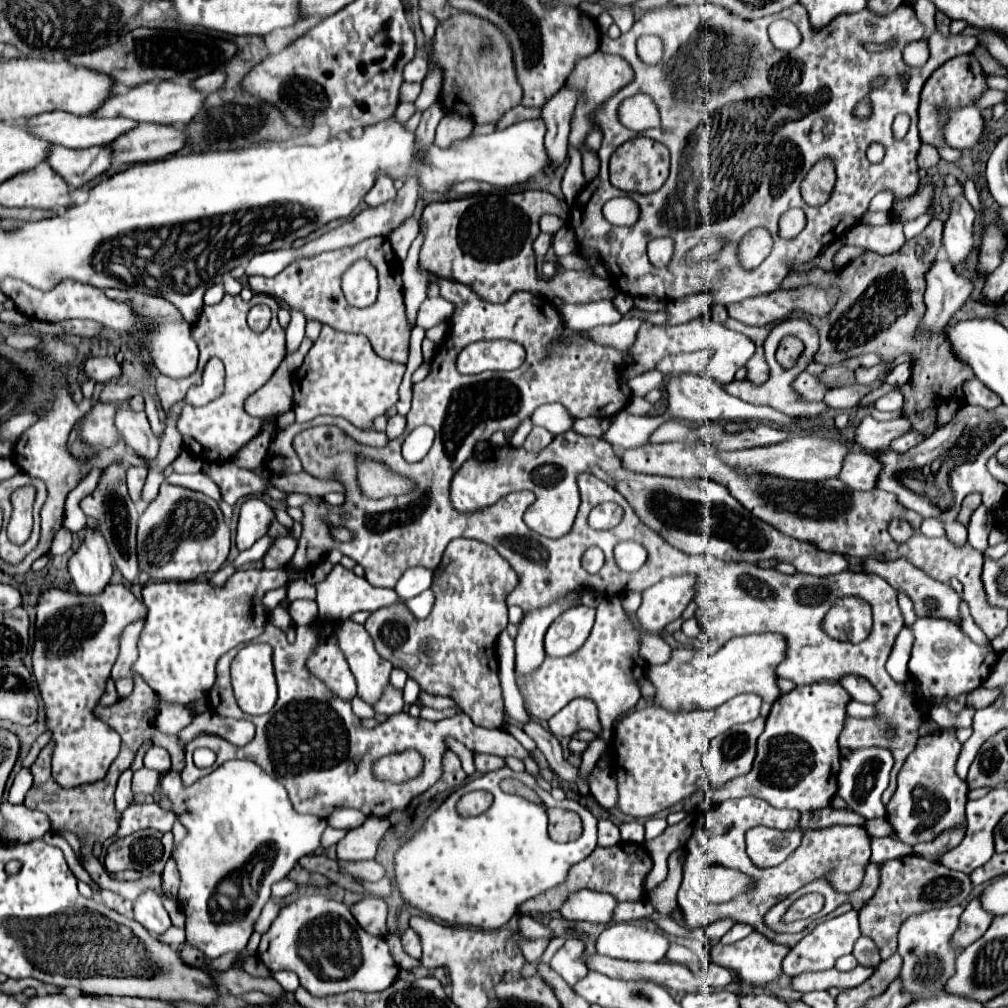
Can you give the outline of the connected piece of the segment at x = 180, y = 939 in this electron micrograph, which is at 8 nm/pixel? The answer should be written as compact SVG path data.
M171 927L167 933L159 935L159 939L163 939L163 943L169 943L169 945L173 945L173 947L179 947L181 943L185 943L185 929Z

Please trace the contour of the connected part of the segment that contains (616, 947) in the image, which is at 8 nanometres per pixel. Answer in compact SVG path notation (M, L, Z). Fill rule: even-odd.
M611 923L597 939L597 953L627 961L661 961L669 951L665 933L637 923Z

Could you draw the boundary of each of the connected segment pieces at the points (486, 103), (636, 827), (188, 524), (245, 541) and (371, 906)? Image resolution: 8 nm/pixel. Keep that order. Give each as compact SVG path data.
M455 13L449 21L437 25L435 41L433 41L433 59L443 67L441 101L447 111L459 115L471 115L475 123L491 123L491 121L499 121L505 111L521 103L521 89L515 79L511 49L503 33L499 33L499 29L489 21L483 21L469 13Z
M627 821L627 823L619 825L619 831L621 831L621 839L623 839L623 841L643 843L643 839L645 839L645 829L643 829L643 825L637 823L637 821Z
M163 483L155 501L139 517L137 555L141 571L157 581L191 581L203 573L215 573L229 555L229 527L211 497Z
M247 499L241 505L239 527L237 527L237 547L239 551L249 549L257 539L267 535L269 525L275 521L275 513L261 499Z
M365 897L359 903L351 905L351 913L357 923L371 935L387 935L387 905L379 897Z

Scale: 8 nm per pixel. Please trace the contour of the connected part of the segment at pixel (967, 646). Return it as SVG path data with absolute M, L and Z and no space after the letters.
M921 617L911 625L915 633L915 643L909 659L909 673L917 677L921 691L927 699L935 703L949 701L961 693L971 693L989 677L991 671L979 671L987 653L993 653L991 641L987 645L977 645L965 635L959 621L943 621L941 617Z

